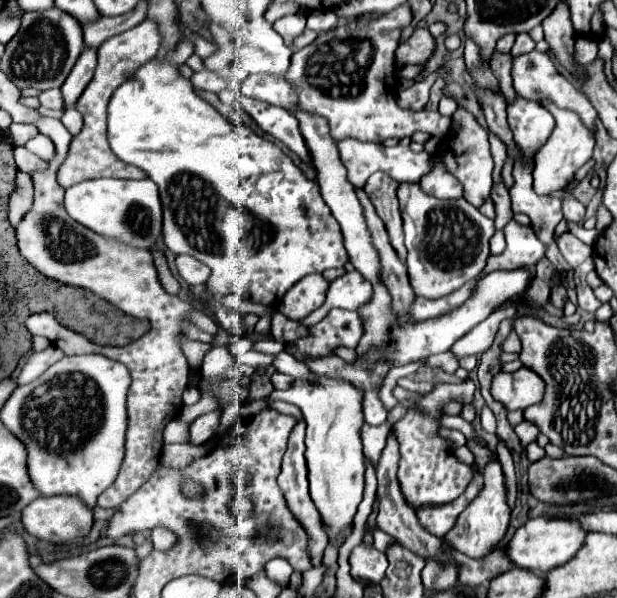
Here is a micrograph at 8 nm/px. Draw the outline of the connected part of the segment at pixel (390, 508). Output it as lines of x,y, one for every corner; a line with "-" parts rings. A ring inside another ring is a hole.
390,435
388,437
388,443
382,451
382,457
380,457
380,463
378,463
378,469
376,469
376,477
378,477
378,497
380,497
380,513
378,513
378,527
386,533
390,533
392,537
396,537
400,541
400,545
404,545
406,549
410,549
412,553
420,555
422,559
432,559
436,557
438,553
442,555
442,541
430,533
426,533
424,529
420,529
420,523
416,521
416,513
414,509
410,507
410,503
406,501
406,497
402,495
400,491
400,485
398,485
398,459
400,459
400,453
398,453
398,445
396,445
396,439

